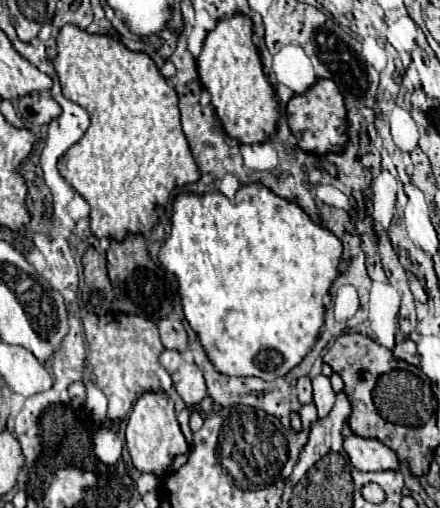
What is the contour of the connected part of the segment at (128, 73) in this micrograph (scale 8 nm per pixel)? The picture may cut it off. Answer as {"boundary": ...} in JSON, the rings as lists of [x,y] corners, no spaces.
{"boundary":[[[67,24],[57,36],[57,50],[59,52],[53,64],[61,80],[63,96],[83,106],[91,118],[91,126],[83,138],[59,158],[59,174],[89,202],[91,232],[97,238],[123,242],[127,234],[151,232],[155,226],[153,212],[169,202],[171,192],[177,186],[193,184],[201,178],[181,130],[175,88],[161,76],[155,62],[147,54],[127,50],[113,36],[89,34]]]}

